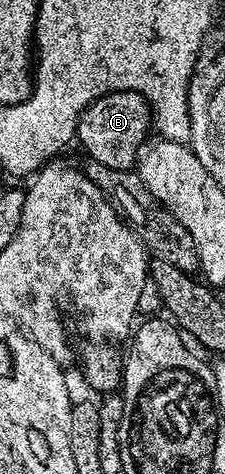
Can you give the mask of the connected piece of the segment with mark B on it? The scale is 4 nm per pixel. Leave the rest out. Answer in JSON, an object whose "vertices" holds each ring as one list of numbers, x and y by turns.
{"vertices":[[116,91,96,98,78,116,76,141,77,144,82,144,82,149,87,153,90,161,99,161,101,165,109,169,130,171,135,168,138,151,147,144,148,138,151,136,149,133,152,133,152,110,149,101,145,101,136,91]]}

